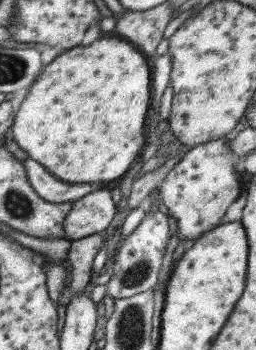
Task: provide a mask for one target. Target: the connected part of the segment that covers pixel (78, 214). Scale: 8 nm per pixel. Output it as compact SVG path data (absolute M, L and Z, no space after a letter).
M101 188L88 193L73 202L67 213L64 239L72 242L105 231L112 219L115 219L116 211L110 190Z

